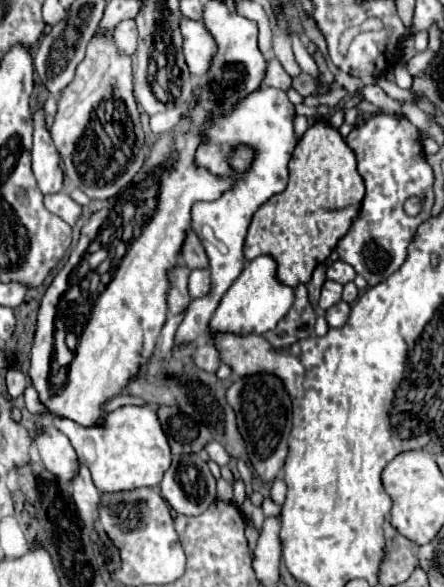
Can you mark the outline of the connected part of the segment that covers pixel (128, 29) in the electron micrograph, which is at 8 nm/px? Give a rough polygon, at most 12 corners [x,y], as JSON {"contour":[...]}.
{"contour":[[125,19],[113,31],[121,53],[137,49],[135,21]]}

